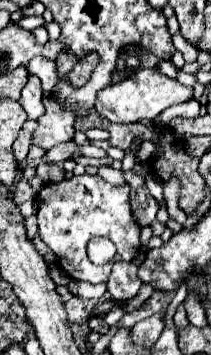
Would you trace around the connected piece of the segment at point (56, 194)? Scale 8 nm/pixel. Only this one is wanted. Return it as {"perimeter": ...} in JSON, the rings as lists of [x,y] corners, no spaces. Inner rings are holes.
{"perimeter":[[[73,176],[71,180],[63,180],[57,184],[47,184],[37,194],[37,220],[39,220],[39,234],[41,240],[53,250],[59,260],[59,266],[67,272],[73,280],[85,280],[91,284],[107,282],[111,264],[117,260],[131,262],[139,254],[139,224],[131,214],[129,204],[129,184],[125,186],[111,186],[101,176]],[[95,236],[109,238],[117,246],[115,258],[105,266],[95,266],[87,258],[87,242]]]}

